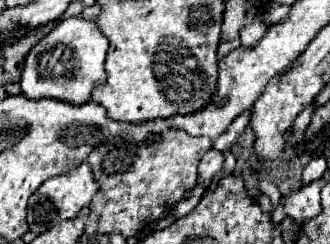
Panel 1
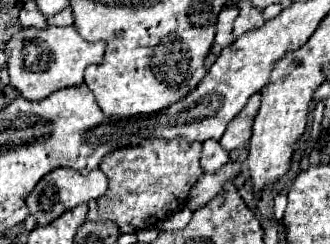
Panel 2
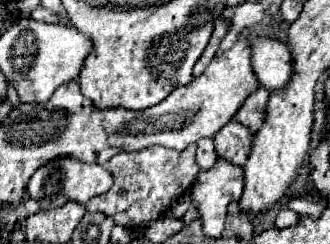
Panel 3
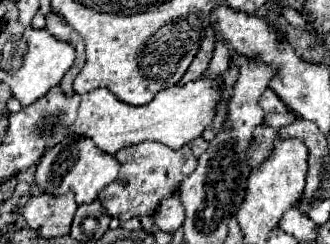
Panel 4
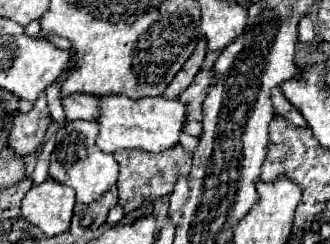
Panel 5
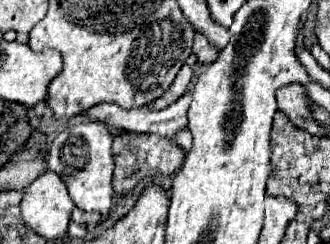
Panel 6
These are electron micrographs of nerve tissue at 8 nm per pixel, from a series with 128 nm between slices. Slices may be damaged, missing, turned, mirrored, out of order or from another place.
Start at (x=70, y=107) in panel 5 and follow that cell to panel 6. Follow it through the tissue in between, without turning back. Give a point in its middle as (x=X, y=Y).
(x=169, y=123)

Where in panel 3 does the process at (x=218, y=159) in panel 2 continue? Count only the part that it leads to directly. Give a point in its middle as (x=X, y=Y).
(x=207, y=158)

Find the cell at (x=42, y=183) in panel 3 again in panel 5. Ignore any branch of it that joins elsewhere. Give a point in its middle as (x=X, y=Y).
(x=76, y=163)

